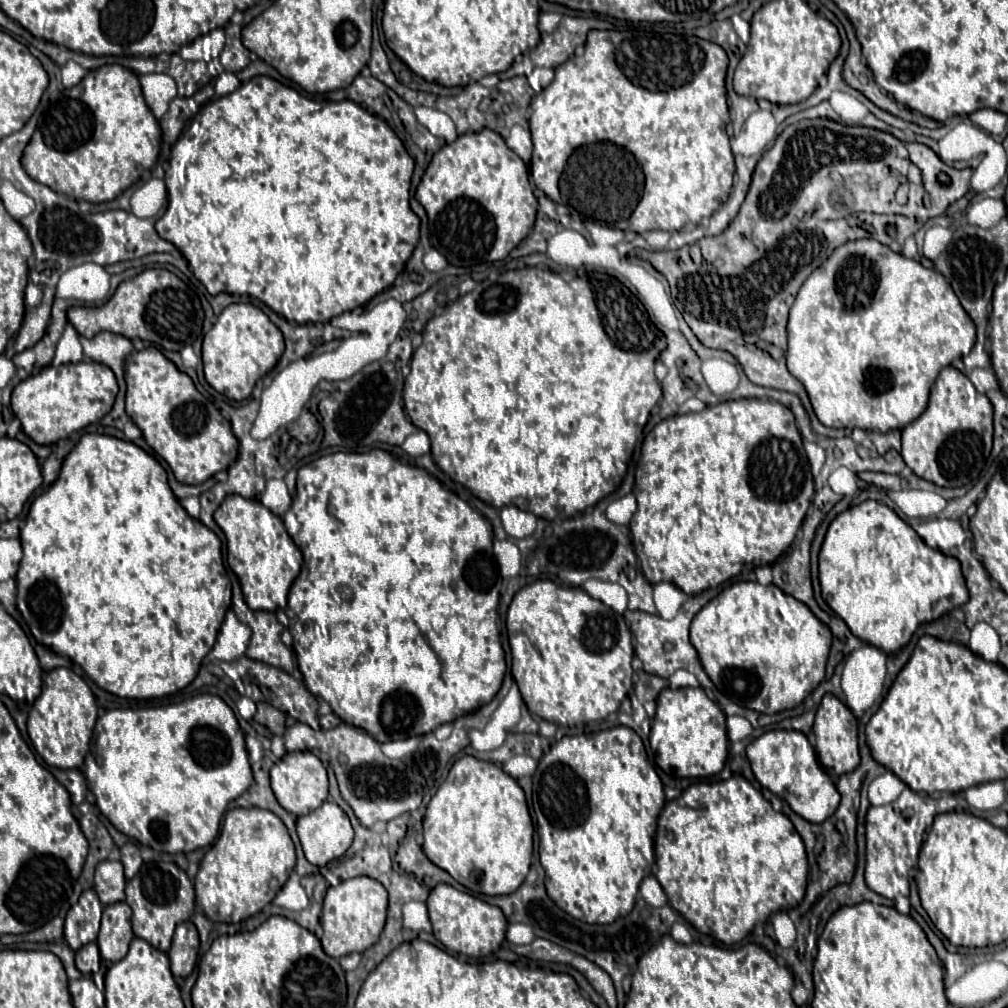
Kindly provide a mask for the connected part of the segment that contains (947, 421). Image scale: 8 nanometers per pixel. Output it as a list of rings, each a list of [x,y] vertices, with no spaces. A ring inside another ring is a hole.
[[[944,367],[934,381],[926,411],[904,427],[900,454],[922,479],[938,487],[960,487],[976,479],[992,451],[992,403],[956,367]]]

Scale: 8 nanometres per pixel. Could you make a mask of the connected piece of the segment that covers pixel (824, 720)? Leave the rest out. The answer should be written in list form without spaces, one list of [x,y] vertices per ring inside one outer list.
[[[826,693],[814,721],[814,735],[816,735],[816,753],[820,765],[836,775],[850,773],[860,763],[860,747],[858,747],[858,719],[854,713],[832,693]]]

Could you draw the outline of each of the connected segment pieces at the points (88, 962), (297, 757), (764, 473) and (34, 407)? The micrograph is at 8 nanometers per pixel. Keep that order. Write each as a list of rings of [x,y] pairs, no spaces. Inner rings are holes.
[[[88,943],[86,947],[76,951],[76,967],[80,969],[82,975],[92,975],[100,969],[100,949],[96,943]]]
[[[294,751],[286,753],[272,769],[270,769],[270,785],[282,807],[292,815],[300,817],[314,809],[318,809],[328,797],[328,775],[322,761],[310,751]]]
[[[736,399],[736,401],[724,401],[714,407],[706,407],[700,413],[686,413],[676,415],[660,421],[644,439],[641,446],[641,457],[637,463],[635,476],[634,495],[638,501],[638,509],[630,521],[630,535],[634,553],[640,559],[642,573],[648,579],[648,583],[656,585],[662,581],[674,583],[688,595],[702,593],[706,589],[714,589],[720,583],[736,577],[742,573],[746,565],[772,565],[776,559],[780,559],[790,545],[796,539],[798,529],[802,527],[804,515],[810,507],[810,499],[814,493],[814,481],[810,473],[810,463],[806,457],[806,451],[802,447],[802,437],[796,429],[794,415],[788,407],[784,407],[778,401],[760,401],[760,399]]]
[[[80,361],[80,363],[68,363],[62,367],[44,367],[38,375],[32,375],[30,379],[18,383],[12,391],[12,411],[14,415],[20,419],[24,433],[36,441],[38,445],[50,445],[56,443],[58,439],[70,437],[74,431],[80,431],[92,423],[98,423],[104,415],[110,413],[114,399],[118,393],[118,385],[116,385],[116,377],[114,373],[102,365],[102,363],[94,363],[94,361]]]

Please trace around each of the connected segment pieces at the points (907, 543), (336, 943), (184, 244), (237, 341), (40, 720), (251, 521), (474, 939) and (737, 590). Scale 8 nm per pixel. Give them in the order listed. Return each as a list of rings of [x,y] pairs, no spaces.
[[[864,501],[836,515],[826,531],[819,553],[819,579],[822,597],[828,607],[850,625],[850,631],[860,641],[882,647],[888,655],[900,653],[922,623],[936,621],[954,609],[954,603],[968,603],[970,599],[958,559],[922,543],[918,533],[880,501]]]
[[[354,877],[348,881],[342,881],[336,887],[330,887],[324,897],[324,909],[322,909],[322,947],[324,951],[340,959],[350,953],[364,953],[370,949],[384,931],[386,923],[386,909],[388,909],[388,891],[382,883],[370,879],[370,877]]]
[[[254,77],[240,85],[234,93],[206,103],[198,117],[184,129],[178,141],[172,145],[170,165],[166,171],[168,207],[166,213],[156,221],[156,231],[162,239],[174,243],[186,257],[194,277],[206,287],[210,295],[236,293],[250,295],[266,303],[272,311],[292,323],[320,323],[330,321],[346,311],[366,305],[374,295],[394,283],[398,273],[404,269],[408,257],[418,243],[420,219],[408,205],[410,179],[414,171],[414,159],[406,153],[402,141],[394,135],[388,123],[354,101],[338,103],[316,103],[300,95],[298,91],[284,87],[270,77]]]
[[[234,303],[218,315],[214,327],[205,334],[202,346],[206,381],[228,399],[244,401],[250,397],[256,381],[278,363],[284,351],[284,339],[280,329],[258,307]]]
[[[52,669],[44,675],[42,693],[36,699],[28,717],[28,735],[36,753],[46,765],[58,769],[78,769],[84,763],[86,751],[90,751],[92,729],[96,723],[96,701],[82,677],[70,669]]]
[[[228,495],[214,513],[214,521],[226,535],[228,565],[242,583],[248,607],[254,611],[284,609],[284,593],[288,593],[290,585],[298,577],[298,571],[302,567],[302,553],[288,537],[282,519],[262,507],[260,501],[244,499],[240,495]]]
[[[436,885],[426,901],[428,905],[428,913],[430,913],[430,921],[434,927],[434,937],[450,951],[466,955],[466,957],[486,957],[492,955],[494,951],[500,949],[502,941],[506,939],[506,927],[508,921],[502,915],[502,911],[498,911],[498,907],[488,905],[486,901],[472,897],[464,891],[458,891],[450,885]]]
[[[740,581],[726,587],[718,597],[702,607],[702,611],[698,611],[690,625],[690,643],[694,643],[706,675],[720,693],[758,713],[778,713],[802,703],[802,699],[822,683],[832,633],[804,603],[784,595],[778,587]]]

